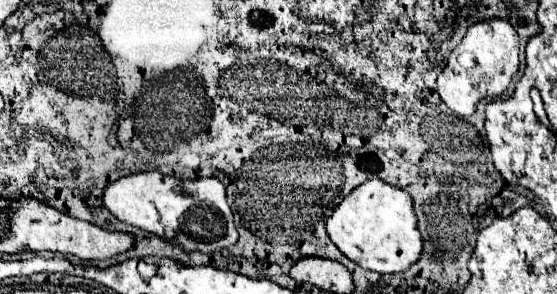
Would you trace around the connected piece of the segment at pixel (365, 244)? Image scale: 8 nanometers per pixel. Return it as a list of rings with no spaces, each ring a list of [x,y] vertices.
[[[377,178],[353,188],[325,220],[325,228],[331,242],[349,260],[359,264],[361,268],[381,274],[395,274],[407,270],[419,260],[423,248],[411,196],[405,190],[389,186]]]

